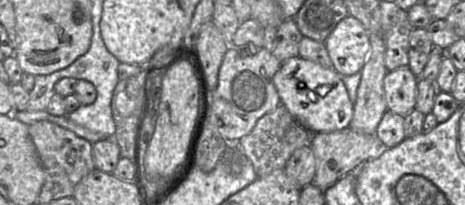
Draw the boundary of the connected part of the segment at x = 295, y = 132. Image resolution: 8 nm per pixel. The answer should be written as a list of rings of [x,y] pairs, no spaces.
[[[280,104],[261,117],[250,134],[238,140],[238,145],[251,161],[257,176],[260,177],[276,170],[283,170],[295,150],[310,144],[311,136],[312,134],[290,114],[287,108]]]

